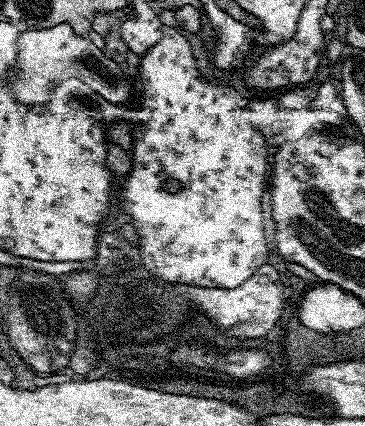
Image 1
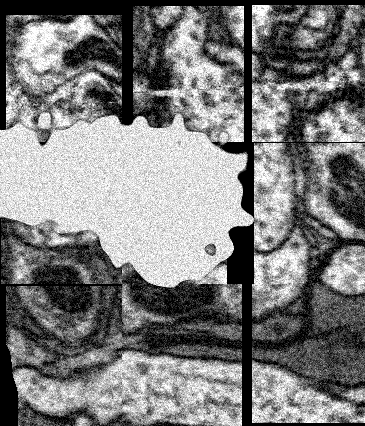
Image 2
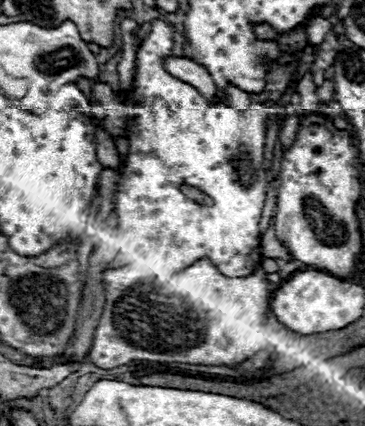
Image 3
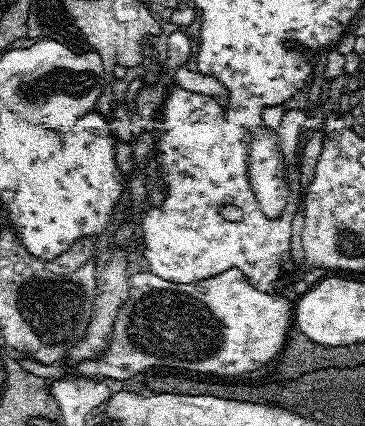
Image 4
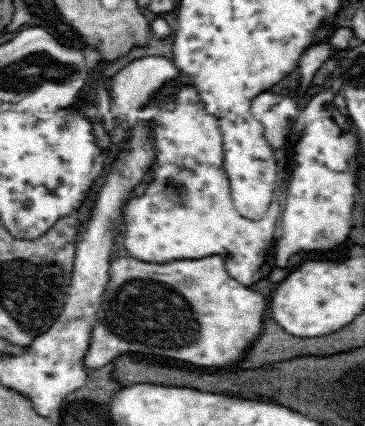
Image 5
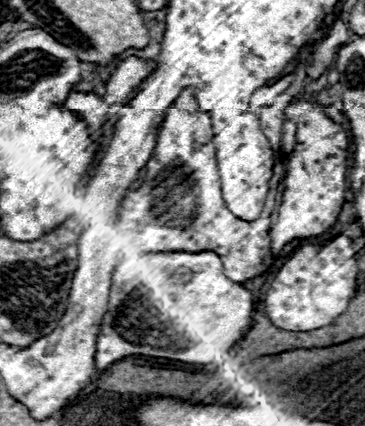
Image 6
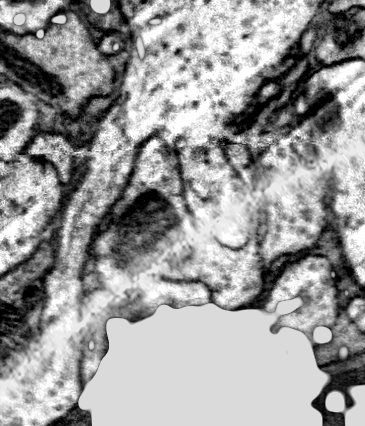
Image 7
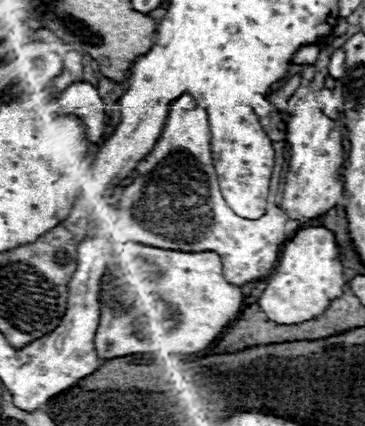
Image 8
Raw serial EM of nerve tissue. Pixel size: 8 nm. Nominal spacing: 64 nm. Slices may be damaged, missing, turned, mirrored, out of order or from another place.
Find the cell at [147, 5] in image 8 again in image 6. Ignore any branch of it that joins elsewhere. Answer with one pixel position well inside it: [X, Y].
[153, 2]

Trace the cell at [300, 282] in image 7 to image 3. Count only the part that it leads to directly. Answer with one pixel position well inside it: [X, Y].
[314, 301]

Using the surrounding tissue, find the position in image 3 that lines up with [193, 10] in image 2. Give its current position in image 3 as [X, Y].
[167, 30]

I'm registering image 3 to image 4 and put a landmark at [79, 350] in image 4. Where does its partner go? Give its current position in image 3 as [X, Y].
[63, 340]

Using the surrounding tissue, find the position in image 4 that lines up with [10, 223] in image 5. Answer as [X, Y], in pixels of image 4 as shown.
[30, 237]

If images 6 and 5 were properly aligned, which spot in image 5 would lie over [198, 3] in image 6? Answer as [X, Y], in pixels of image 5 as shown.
[202, 7]

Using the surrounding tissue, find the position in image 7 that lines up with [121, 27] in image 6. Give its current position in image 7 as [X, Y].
[86, 70]

